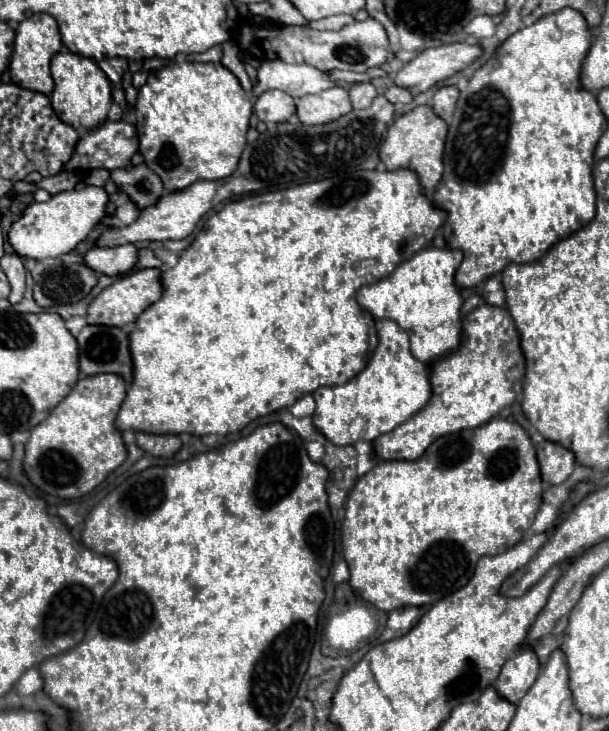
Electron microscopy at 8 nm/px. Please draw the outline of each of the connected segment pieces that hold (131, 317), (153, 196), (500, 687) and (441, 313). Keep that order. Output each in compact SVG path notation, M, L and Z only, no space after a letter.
M145 267L145 269L137 269L125 277L121 277L117 283L109 285L107 289L103 289L93 303L89 305L87 311L87 323L93 325L107 325L107 327L123 327L127 323L135 323L137 317L157 299L161 299L163 295L163 287L161 287L161 269L155 267Z
M131 165L125 169L115 169L111 173L117 189L125 193L139 209L151 207L163 195L161 179L145 165Z
M519 649L513 657L509 657L495 681L495 689L501 697L511 703L519 703L519 699L529 691L539 675L541 663L533 649Z
M423 249L413 259L401 263L389 277L361 287L357 301L375 319L391 319L403 327L409 333L413 357L429 365L461 345L463 297L455 285L455 271L461 259L463 251L459 249Z

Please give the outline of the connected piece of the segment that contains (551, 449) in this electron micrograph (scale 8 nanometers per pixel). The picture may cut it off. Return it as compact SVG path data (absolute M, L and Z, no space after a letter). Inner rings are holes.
M541 441L537 445L537 459L541 465L541 477L547 483L559 485L563 483L575 469L575 455L573 451L551 443L551 441Z

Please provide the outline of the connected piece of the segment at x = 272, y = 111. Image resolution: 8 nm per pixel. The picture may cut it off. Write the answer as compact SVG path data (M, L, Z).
M265 91L257 103L255 113L263 123L283 123L295 113L295 99L283 91Z

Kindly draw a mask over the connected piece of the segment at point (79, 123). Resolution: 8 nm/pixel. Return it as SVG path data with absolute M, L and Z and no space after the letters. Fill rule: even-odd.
M69 51L57 53L51 59L51 75L55 81L55 89L51 93L51 105L63 123L75 129L81 129L81 127L97 129L107 121L107 111L113 103L111 83L93 59L77 55L77 53L69 53Z

